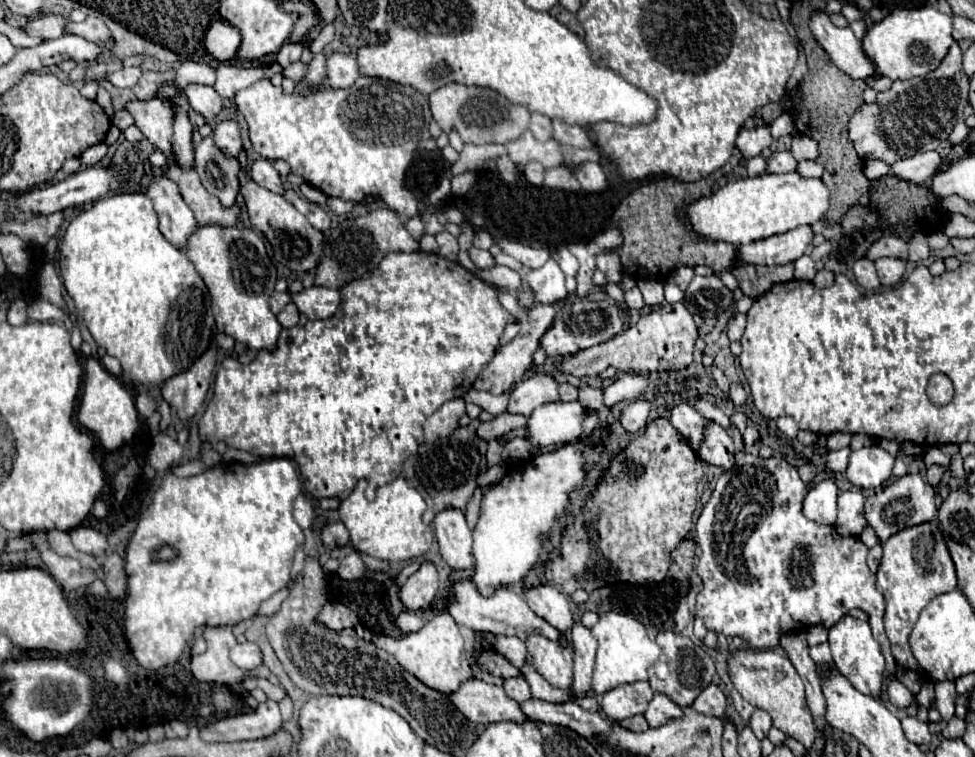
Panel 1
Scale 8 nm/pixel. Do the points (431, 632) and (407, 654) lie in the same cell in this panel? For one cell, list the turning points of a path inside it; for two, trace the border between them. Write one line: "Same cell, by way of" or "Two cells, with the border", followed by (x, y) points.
Same cell, by way of (415, 652)

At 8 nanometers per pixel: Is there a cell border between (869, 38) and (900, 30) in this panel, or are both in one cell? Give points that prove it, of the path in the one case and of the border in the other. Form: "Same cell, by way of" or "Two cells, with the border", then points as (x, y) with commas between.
Same cell, by way of (884, 39)

